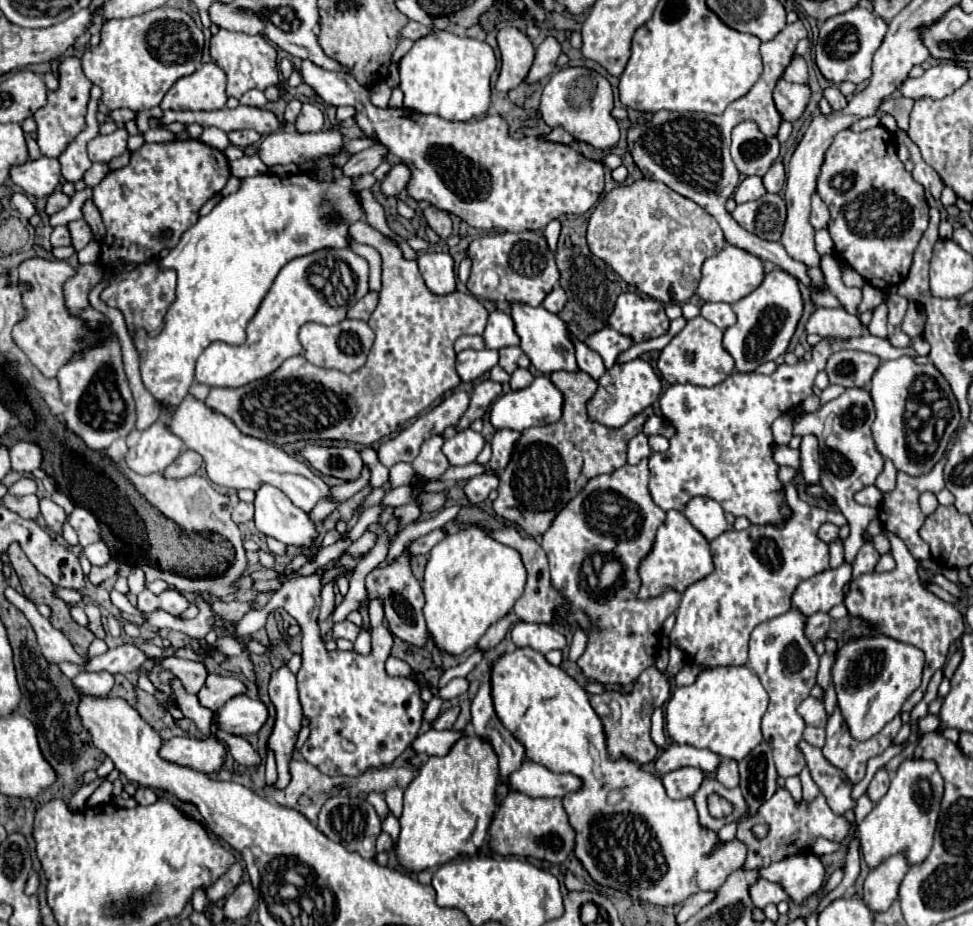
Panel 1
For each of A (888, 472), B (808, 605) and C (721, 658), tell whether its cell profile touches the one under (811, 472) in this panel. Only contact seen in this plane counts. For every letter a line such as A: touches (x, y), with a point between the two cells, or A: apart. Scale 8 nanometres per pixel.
A: apart
B: apart
C: touches (801, 475)

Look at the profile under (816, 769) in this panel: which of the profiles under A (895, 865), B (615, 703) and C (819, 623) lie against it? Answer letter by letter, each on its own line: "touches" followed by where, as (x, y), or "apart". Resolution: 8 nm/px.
A: apart
B: apart
C: apart

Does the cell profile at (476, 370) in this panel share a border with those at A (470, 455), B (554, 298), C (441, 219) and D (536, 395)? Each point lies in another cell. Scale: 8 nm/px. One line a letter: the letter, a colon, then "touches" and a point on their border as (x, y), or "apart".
A: apart
B: apart
C: apart
D: apart

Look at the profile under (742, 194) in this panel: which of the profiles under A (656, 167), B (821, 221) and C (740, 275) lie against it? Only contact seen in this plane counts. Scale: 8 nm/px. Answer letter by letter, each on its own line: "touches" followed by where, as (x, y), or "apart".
A: touches (736, 186)
B: apart
C: apart

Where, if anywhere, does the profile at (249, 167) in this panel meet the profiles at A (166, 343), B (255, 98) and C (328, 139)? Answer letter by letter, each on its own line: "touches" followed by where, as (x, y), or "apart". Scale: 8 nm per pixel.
A: touches (255, 175)
B: apart
C: touches (263, 161)

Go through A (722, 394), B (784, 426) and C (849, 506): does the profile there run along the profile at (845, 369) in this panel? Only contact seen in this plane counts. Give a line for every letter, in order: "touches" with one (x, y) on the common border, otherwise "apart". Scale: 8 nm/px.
A: touches (852, 349)
B: apart
C: touches (857, 386)

